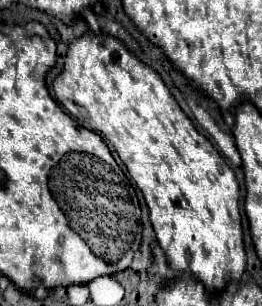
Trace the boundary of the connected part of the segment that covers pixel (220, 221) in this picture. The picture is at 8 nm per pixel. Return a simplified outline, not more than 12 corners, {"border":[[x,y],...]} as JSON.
{"border":[[84,32],[56,100],[112,142],[174,272],[246,266],[238,182],[162,76]]}

